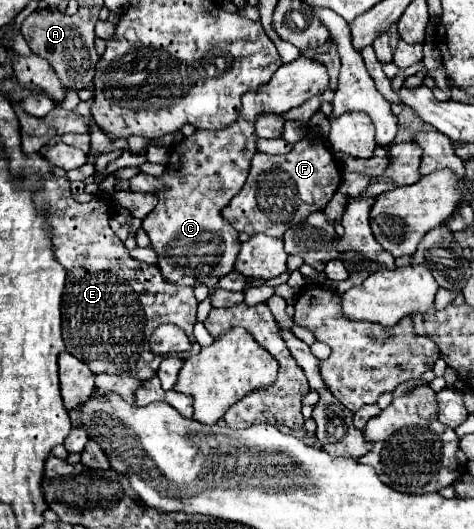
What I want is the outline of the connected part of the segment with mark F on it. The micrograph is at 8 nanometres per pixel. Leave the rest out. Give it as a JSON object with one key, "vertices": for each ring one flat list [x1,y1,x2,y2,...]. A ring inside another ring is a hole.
{"vertices":[[305,138,293,146,285,156,271,156,257,152,251,160,251,172,243,190,223,210,225,218,239,232,269,234,281,238,289,226,305,222,305,218,317,210,323,210,333,198,341,182,339,166,333,152,321,142,321,138]]}

